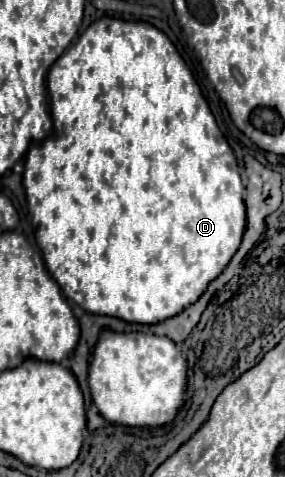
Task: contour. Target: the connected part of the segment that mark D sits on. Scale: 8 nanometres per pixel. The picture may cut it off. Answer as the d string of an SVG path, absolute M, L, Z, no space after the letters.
M118 18L96 20L74 46L70 46L48 70L48 94L52 112L52 132L50 136L28 150L24 188L28 198L28 212L32 226L36 230L36 242L42 250L44 262L52 278L60 284L64 296L78 304L82 310L100 316L114 316L130 324L158 324L164 322L188 306L192 306L208 288L208 284L218 278L230 264L232 256L238 252L244 230L246 230L246 208L244 208L244 186L238 172L236 156L222 136L216 120L204 100L198 84L192 78L186 62L170 42L166 34L144 22L124 22Z

